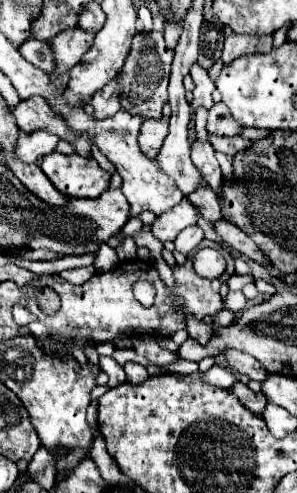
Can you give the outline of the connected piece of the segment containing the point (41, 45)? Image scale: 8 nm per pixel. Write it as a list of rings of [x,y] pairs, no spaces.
[[[29,38],[29,40],[25,40],[25,42],[19,46],[19,52],[21,52],[23,58],[29,60],[33,66],[37,66],[37,68],[41,68],[43,72],[51,74],[51,70],[53,70],[53,56],[51,56],[49,42]]]

